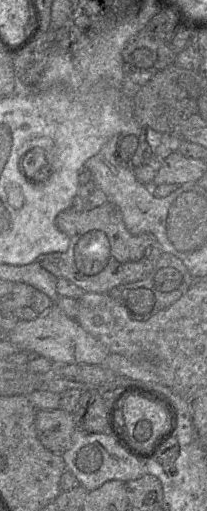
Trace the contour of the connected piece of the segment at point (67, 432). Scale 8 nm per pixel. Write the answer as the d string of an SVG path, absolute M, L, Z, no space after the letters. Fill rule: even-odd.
M60 408L37 410L35 429L38 439L52 452L62 455L68 450L76 428L73 413Z

